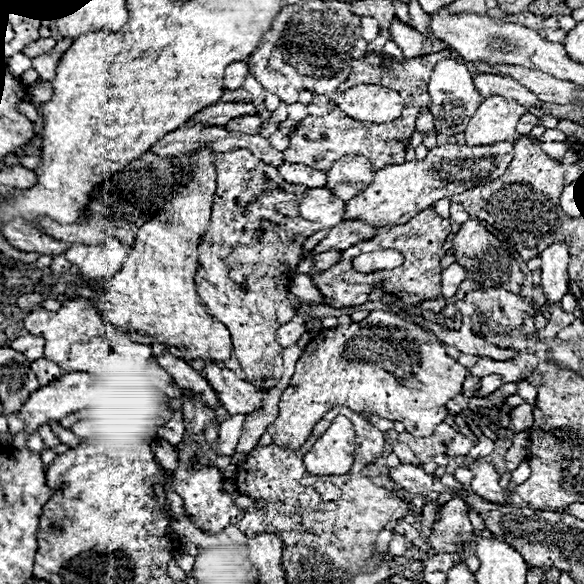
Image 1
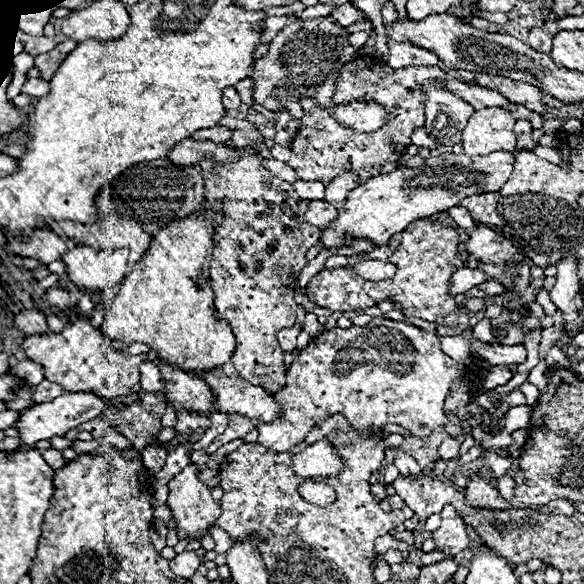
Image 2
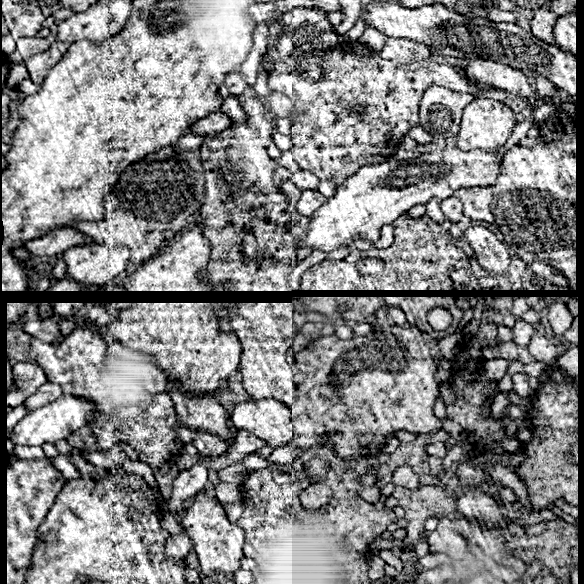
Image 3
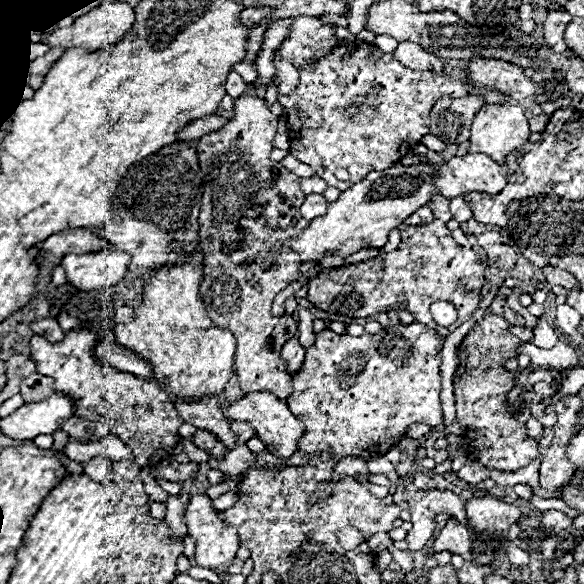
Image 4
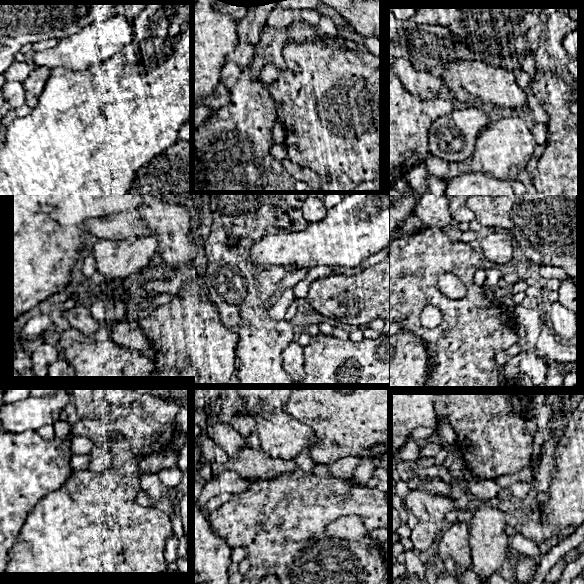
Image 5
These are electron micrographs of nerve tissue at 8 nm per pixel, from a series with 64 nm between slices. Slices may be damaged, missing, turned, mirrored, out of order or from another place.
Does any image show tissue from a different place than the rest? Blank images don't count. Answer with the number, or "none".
none

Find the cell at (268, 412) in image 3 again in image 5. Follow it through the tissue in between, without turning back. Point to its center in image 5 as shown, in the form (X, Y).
(282, 436)

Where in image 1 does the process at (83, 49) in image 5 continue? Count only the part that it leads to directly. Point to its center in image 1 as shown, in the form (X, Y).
(107, 11)

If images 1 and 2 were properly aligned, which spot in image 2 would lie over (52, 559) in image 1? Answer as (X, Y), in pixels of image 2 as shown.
(55, 548)

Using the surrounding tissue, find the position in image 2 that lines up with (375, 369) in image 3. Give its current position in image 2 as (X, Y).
(377, 363)

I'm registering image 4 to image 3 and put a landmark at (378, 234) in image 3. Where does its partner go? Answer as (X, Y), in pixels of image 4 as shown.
(386, 237)

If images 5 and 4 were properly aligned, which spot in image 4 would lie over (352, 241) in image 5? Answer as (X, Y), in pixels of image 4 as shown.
(351, 236)

